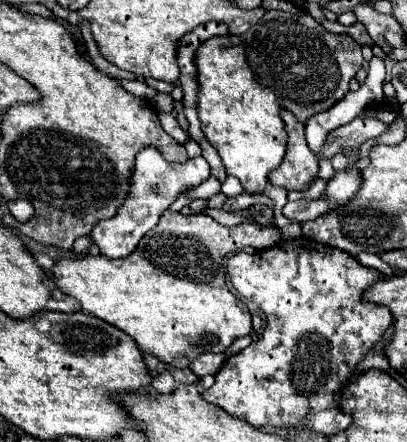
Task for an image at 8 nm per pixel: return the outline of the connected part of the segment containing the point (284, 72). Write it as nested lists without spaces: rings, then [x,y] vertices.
[[[268,10],[262,20],[240,36],[218,36],[198,46],[194,54],[198,80],[198,118],[208,142],[218,150],[226,172],[236,176],[250,194],[260,194],[268,174],[282,162],[286,130],[280,110],[288,108],[300,122],[328,110],[348,94],[348,84],[362,68],[360,44],[350,34],[332,34],[310,14],[290,18],[288,12]]]

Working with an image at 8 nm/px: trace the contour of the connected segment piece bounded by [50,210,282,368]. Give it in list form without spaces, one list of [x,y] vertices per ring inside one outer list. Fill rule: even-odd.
[[[166,210],[160,222],[150,232],[146,232],[132,254],[124,258],[106,258],[102,254],[58,258],[50,272],[58,290],[66,296],[76,298],[84,312],[120,328],[130,338],[134,338],[142,352],[156,356],[160,362],[166,362],[174,368],[188,368],[198,356],[206,352],[224,354],[236,338],[252,334],[252,318],[248,306],[226,288],[226,274],[222,264],[224,256],[238,252],[240,246],[246,244],[256,244],[262,250],[278,244],[280,240],[282,230],[276,226],[244,222],[228,228],[218,224],[208,214],[184,216],[180,212]]]

